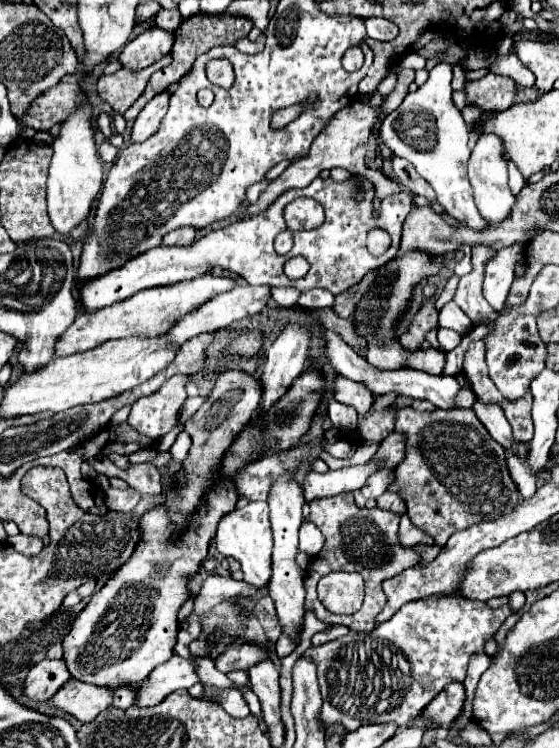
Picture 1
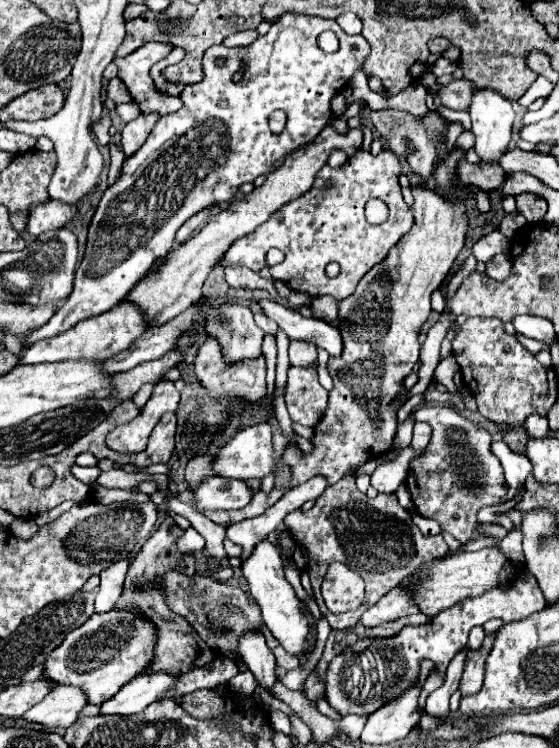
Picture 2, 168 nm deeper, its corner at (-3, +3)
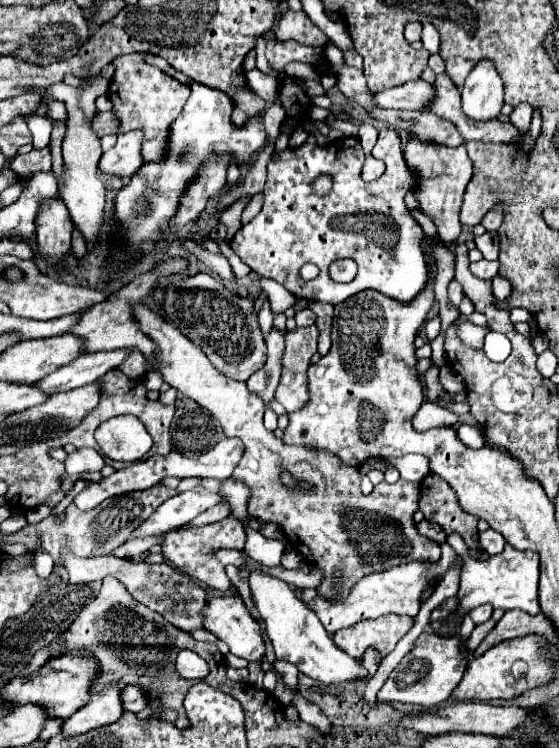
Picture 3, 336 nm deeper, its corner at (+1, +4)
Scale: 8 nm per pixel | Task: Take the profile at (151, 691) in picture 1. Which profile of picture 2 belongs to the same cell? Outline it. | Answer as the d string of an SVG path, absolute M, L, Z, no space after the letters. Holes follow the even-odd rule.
M150 672L136 676L136 680L130 680L100 706L100 714L118 714L118 716L132 716L144 710L150 702L154 702L160 692L166 692L174 686L174 676L166 672Z

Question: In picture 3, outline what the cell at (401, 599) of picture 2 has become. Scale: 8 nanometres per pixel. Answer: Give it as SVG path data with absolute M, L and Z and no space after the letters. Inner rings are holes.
M382 615L380 619L366 619L352 627L334 633L334 643L354 659L360 659L368 647L376 647L386 657L396 643L408 633L414 619L398 615Z

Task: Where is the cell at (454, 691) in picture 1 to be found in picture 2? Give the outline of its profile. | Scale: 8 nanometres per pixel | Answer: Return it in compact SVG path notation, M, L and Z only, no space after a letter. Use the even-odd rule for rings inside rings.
M488 634L484 638L480 650L468 652L466 668L464 668L464 674L462 674L462 680L460 680L462 696L468 696L468 694L474 694L474 692L480 690L480 684L484 680L484 662L486 662L488 652L492 650L492 644L494 644L494 634Z

